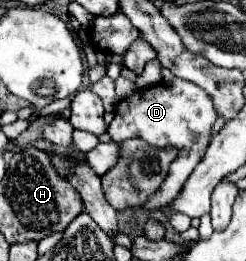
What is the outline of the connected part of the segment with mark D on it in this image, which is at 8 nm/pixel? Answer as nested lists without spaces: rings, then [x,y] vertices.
[[[171,79],[171,81],[161,81],[157,85],[151,85],[147,89],[137,89],[131,97],[121,99],[117,109],[115,109],[115,119],[111,121],[107,133],[111,135],[113,141],[125,141],[125,139],[143,139],[154,147],[177,147],[179,155],[171,163],[171,171],[163,185],[159,187],[157,193],[153,193],[143,209],[145,211],[159,211],[161,207],[169,205],[175,197],[177,191],[185,185],[185,179],[191,175],[195,165],[203,159],[209,141],[211,141],[211,129],[217,119],[213,101],[201,87],[185,81],[185,79]]]

